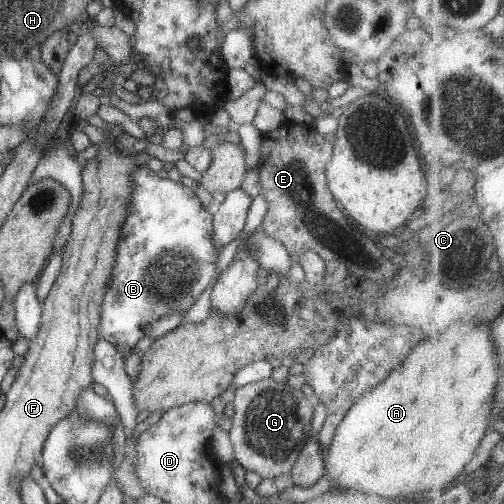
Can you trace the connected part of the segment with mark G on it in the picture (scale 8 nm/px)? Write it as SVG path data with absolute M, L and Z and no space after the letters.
M269 376L237 387L232 404L233 414L227 431L234 460L245 471L256 472L261 478L290 472L298 450L312 433L313 399L305 397L300 390L292 389L287 382L276 383Z

